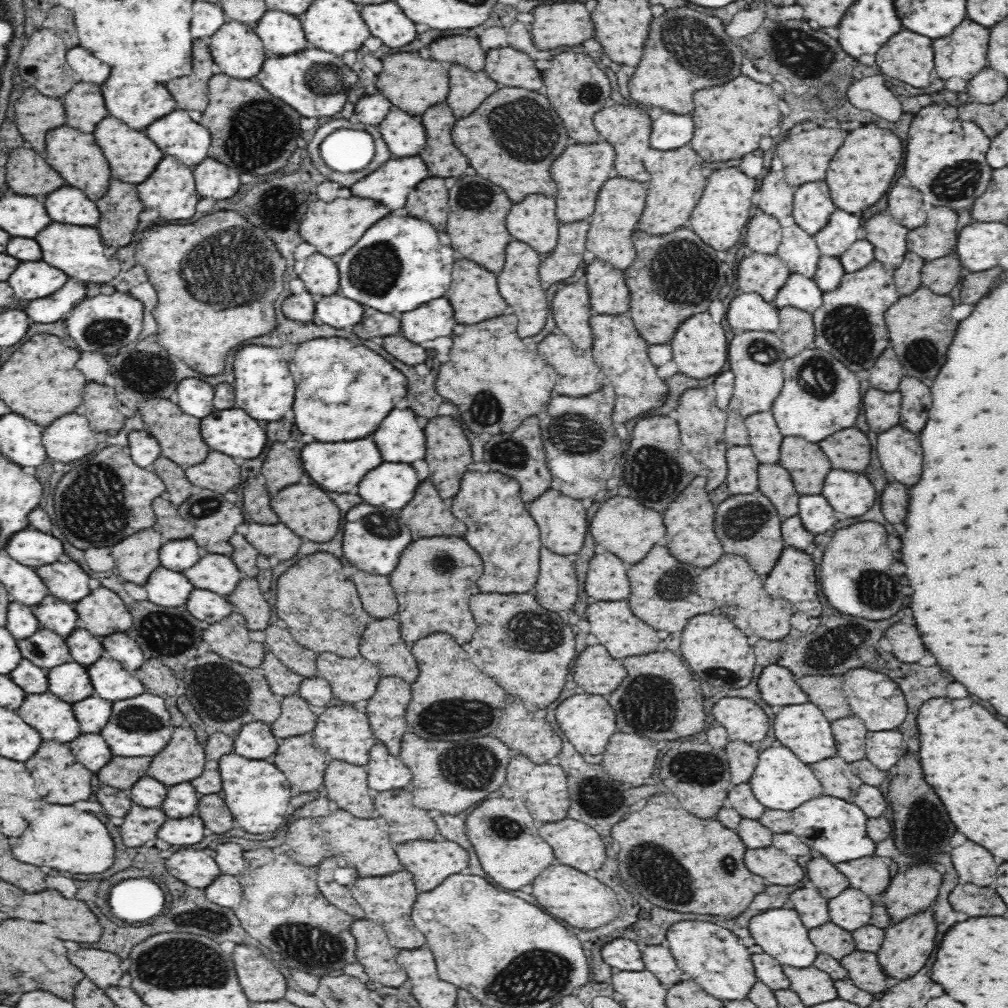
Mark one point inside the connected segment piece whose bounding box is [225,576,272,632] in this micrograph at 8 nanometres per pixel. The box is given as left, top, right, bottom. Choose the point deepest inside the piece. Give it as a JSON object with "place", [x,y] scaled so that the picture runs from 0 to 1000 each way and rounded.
{"place":[246,594]}

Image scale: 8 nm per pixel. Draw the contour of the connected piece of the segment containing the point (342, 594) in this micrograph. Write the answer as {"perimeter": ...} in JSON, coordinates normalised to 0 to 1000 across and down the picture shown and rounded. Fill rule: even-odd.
{"perimeter":[[[315,550],[312,556],[292,559],[278,570],[274,580],[276,595],[273,597],[278,617],[286,619],[286,625],[294,637],[313,648],[331,648],[339,653],[351,653],[357,641],[359,625],[369,617],[361,607],[353,581],[341,571],[337,556],[327,550]],[[319,569],[331,569],[333,575],[308,575]]]}

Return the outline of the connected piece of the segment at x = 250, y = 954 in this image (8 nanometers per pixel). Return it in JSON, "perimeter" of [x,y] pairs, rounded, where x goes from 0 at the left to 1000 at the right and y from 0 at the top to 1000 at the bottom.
{"perimeter":[[[236,937],[229,948],[232,950],[232,956],[234,956],[234,964],[236,964],[240,982],[244,984],[244,988],[250,994],[270,994],[270,992],[282,990],[282,984],[284,984],[282,968],[276,964],[276,958],[272,958],[272,954],[268,954],[258,942],[248,940],[248,938]]]}

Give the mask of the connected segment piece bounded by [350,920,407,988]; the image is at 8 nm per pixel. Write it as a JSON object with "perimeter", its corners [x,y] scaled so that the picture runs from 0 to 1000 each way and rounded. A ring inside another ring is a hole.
{"perimeter":[[[353,913],[347,922],[353,932],[353,952],[359,956],[366,971],[381,978],[399,979],[399,975],[404,971],[404,966],[393,954],[395,941],[388,938],[383,924],[375,916],[367,915],[367,913]]]}

